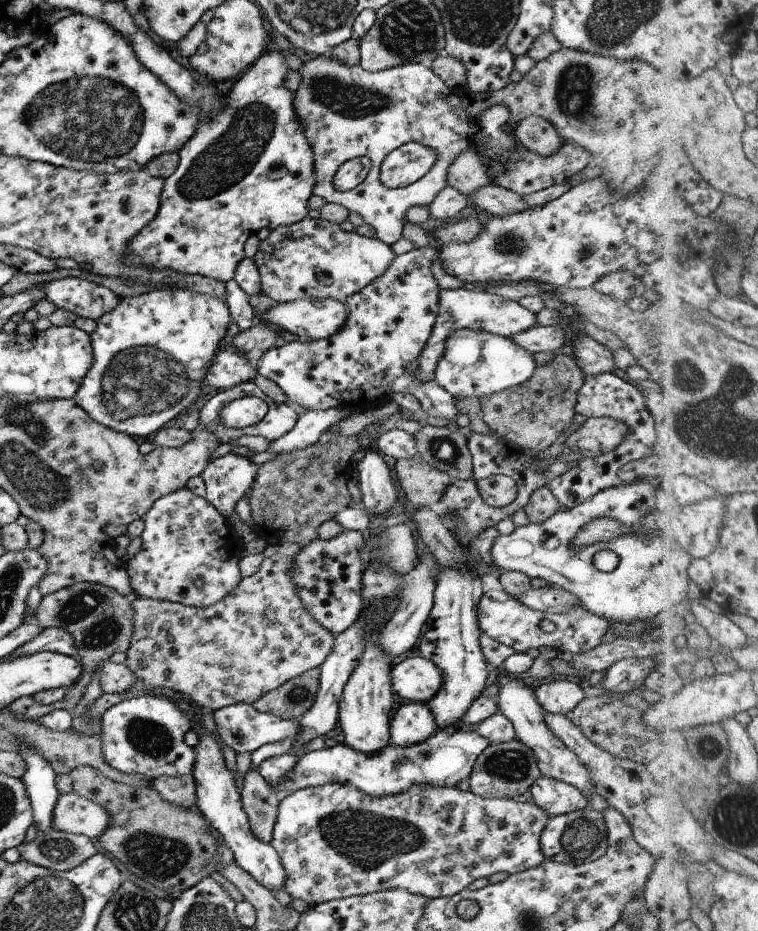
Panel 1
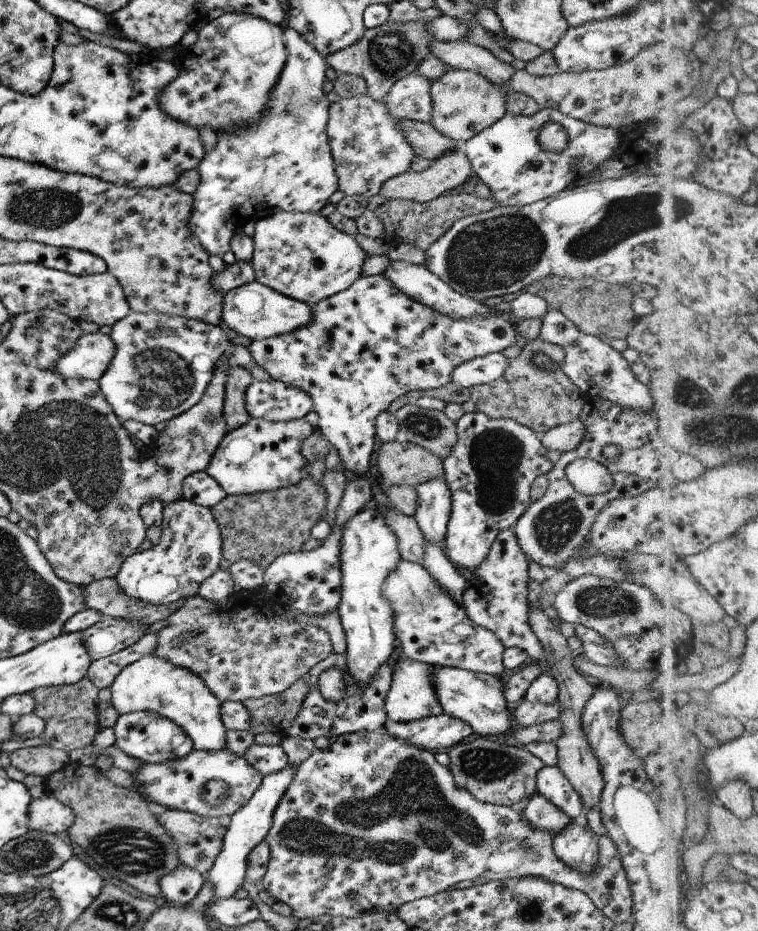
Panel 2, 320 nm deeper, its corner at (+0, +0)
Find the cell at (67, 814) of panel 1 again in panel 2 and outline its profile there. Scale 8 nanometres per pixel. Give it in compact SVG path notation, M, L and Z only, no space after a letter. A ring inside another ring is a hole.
M46 793L31 800L27 812L27 829L62 836L67 828L71 828L73 820L75 816L71 808Z

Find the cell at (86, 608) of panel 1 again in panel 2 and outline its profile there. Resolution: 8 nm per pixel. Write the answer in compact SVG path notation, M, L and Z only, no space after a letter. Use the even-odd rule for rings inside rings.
M114 577L91 582L81 594L85 609L97 610L102 617L115 620L141 620L145 626L171 616L183 604L183 600L165 606L144 604L125 596Z

